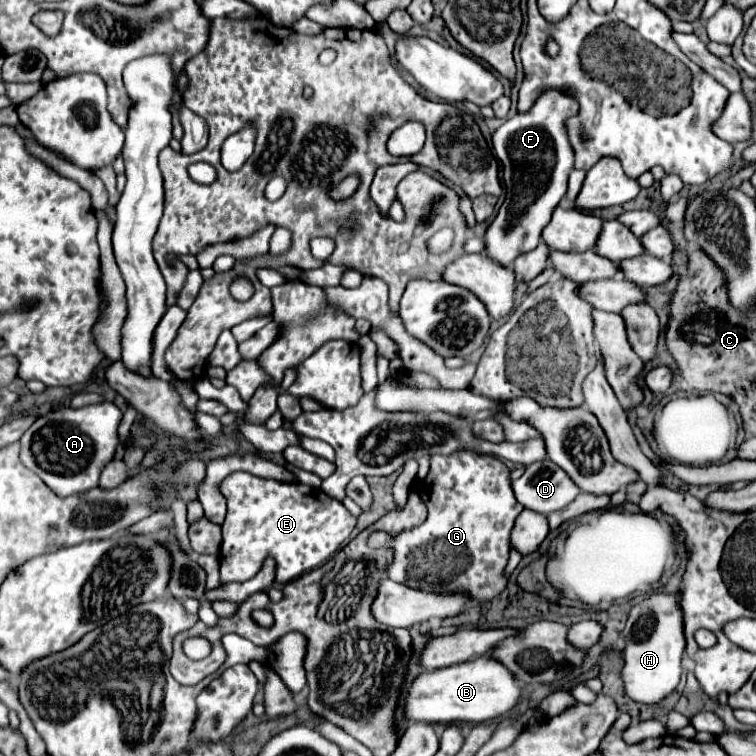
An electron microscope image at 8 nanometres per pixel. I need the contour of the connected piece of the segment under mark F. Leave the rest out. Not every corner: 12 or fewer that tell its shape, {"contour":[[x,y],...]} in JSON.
{"contour":[[550,88],[494,132],[506,190],[486,256],[512,268],[566,196],[574,98]]}

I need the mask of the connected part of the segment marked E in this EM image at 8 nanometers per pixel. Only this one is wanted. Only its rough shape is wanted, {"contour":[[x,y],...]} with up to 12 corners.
{"contour":[[234,472],[224,584],[268,554],[286,584],[330,560],[356,526],[300,482]]}

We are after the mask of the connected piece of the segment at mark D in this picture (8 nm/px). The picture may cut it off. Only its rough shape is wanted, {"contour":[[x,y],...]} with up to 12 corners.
{"contour":[[552,460],[512,482],[524,508],[560,510],[580,488]]}

